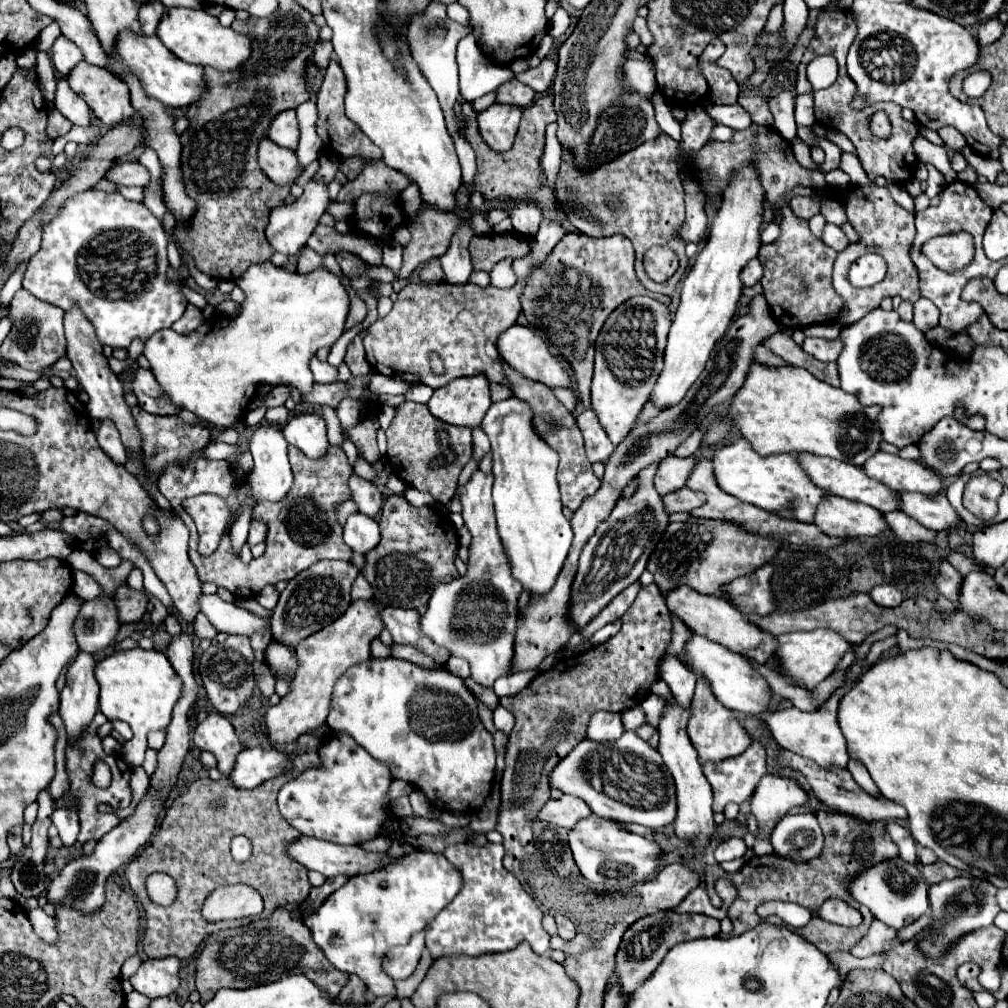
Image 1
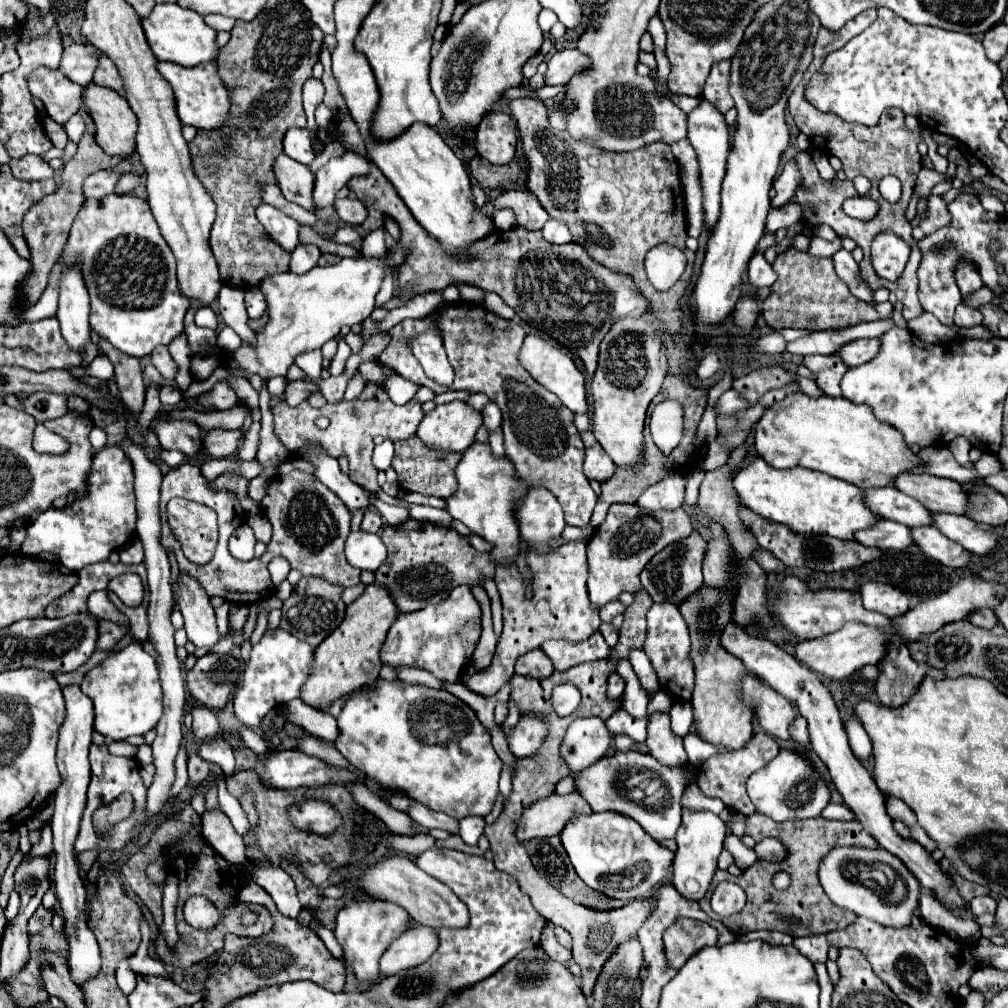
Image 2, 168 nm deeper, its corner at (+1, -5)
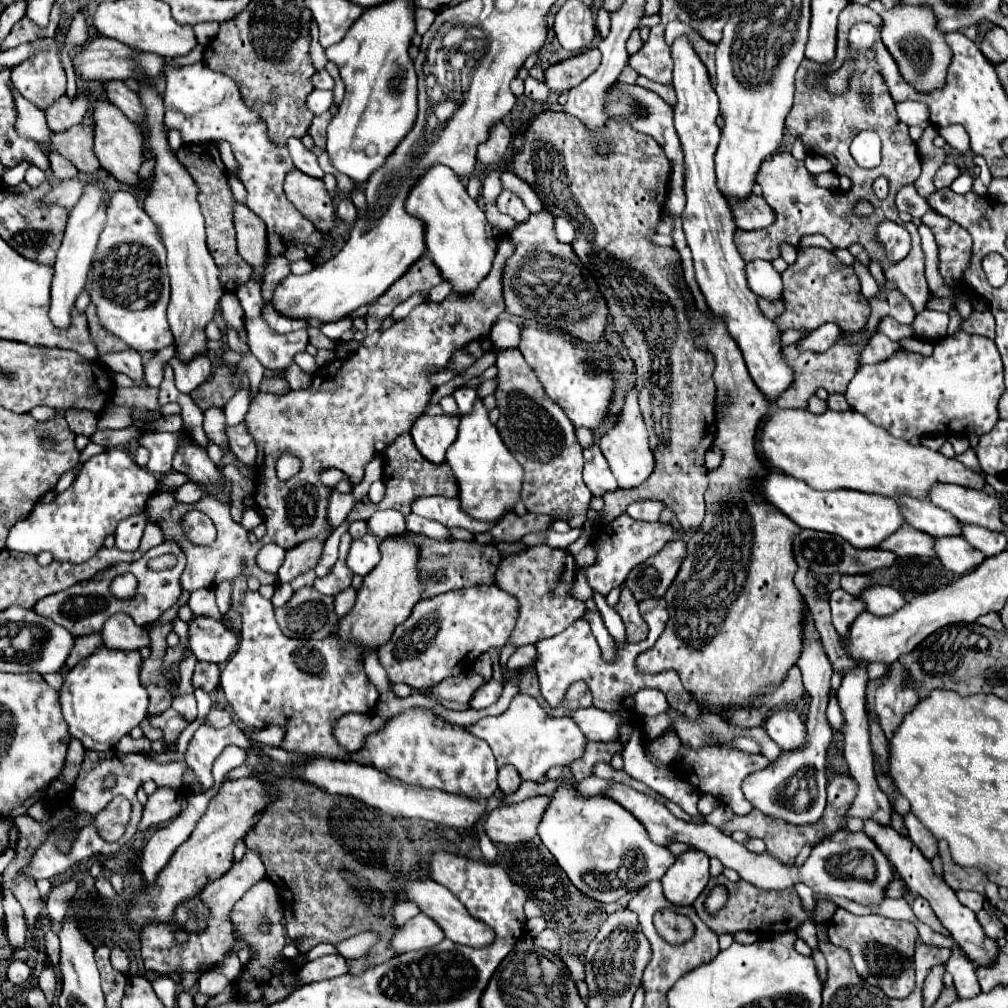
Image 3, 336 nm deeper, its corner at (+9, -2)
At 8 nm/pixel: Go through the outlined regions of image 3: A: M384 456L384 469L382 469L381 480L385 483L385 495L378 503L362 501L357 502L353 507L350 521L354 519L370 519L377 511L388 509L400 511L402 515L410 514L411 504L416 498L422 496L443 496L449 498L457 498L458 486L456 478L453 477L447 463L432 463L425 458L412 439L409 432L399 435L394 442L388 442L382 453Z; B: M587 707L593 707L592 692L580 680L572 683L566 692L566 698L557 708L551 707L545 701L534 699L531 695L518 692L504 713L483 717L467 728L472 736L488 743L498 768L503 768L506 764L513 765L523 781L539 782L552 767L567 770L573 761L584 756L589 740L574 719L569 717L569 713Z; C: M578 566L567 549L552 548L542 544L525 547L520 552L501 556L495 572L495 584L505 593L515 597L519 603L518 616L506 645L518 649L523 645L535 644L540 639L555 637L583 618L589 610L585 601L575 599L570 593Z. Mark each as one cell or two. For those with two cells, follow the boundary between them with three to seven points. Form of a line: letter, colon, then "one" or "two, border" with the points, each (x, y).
A: one
B: two, border (542, 701), (542, 707), (550, 715), (568, 716)
C: one

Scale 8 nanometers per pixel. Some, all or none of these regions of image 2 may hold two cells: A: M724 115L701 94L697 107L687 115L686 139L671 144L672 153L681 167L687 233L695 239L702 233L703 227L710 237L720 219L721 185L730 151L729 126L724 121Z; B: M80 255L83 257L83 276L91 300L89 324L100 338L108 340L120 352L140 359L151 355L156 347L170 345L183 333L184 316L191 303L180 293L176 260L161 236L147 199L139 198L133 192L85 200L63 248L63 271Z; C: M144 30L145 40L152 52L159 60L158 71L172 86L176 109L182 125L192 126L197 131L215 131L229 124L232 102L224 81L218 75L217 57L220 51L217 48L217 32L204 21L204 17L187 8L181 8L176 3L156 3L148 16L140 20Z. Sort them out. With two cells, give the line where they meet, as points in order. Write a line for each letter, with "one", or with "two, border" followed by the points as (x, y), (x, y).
A: two, border (687, 138), (695, 152), (698, 165), (703, 226)
B: one
C: two, border (215, 60), (198, 63), (194, 66), (181, 66), (175, 62), (159, 61)

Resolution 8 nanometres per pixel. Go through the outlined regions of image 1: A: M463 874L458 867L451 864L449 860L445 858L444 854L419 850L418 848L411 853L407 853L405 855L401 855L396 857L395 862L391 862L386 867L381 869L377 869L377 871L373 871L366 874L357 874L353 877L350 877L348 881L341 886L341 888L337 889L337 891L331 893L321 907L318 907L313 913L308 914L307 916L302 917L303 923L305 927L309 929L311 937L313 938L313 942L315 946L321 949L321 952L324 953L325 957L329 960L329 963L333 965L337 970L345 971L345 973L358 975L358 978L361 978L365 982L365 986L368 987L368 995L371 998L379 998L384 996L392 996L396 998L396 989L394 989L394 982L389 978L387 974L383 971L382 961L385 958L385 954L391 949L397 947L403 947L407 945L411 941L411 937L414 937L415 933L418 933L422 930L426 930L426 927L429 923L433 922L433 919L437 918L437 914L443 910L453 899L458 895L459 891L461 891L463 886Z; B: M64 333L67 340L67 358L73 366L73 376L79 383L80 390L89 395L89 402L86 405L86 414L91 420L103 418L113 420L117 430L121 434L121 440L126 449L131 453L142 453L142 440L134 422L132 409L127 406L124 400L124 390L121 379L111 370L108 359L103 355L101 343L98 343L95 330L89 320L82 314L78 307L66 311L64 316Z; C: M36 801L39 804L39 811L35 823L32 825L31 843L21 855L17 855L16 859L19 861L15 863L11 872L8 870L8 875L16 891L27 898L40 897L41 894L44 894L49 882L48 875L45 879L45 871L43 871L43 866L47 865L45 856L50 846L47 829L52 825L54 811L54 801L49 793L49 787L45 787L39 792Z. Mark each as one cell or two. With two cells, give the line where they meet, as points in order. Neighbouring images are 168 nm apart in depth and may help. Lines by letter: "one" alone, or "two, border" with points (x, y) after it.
A: one
B: one
C: one

